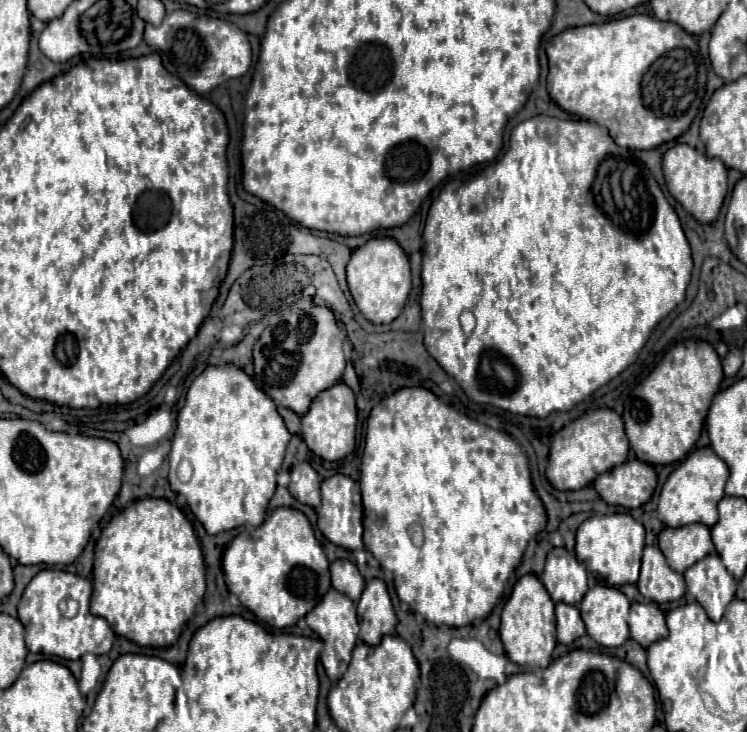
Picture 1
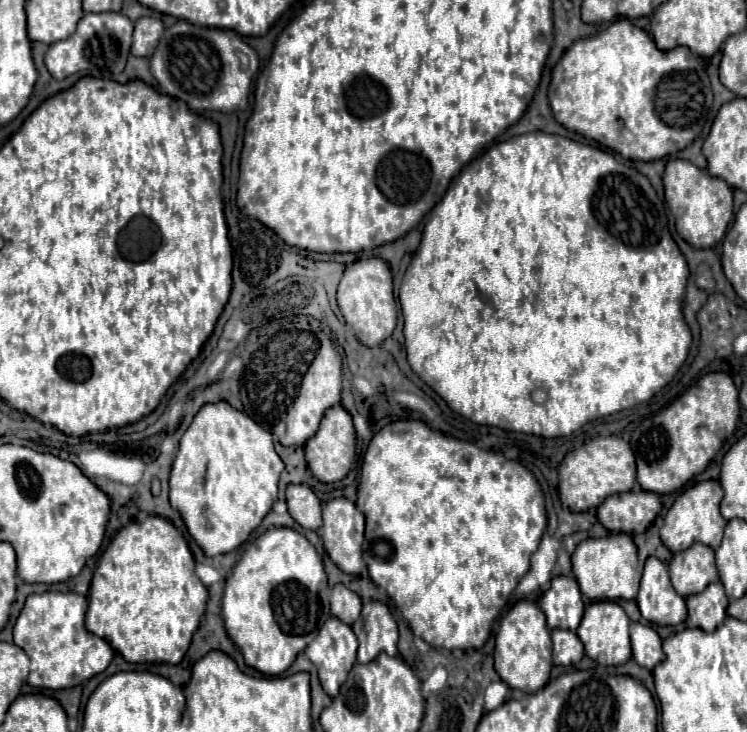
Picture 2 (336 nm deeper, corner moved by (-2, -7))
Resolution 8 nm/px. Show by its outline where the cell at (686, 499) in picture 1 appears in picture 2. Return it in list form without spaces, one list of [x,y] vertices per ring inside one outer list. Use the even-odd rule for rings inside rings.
[[[715,479],[699,481],[699,483],[691,485],[689,489],[685,489],[665,515],[665,523],[661,527],[661,541],[665,543],[665,547],[673,553],[687,549],[695,541],[705,543],[713,549],[719,547],[721,539],[723,539],[723,529],[727,523],[723,519],[723,515],[719,513],[721,499],[723,499],[723,489],[719,485],[719,481],[715,481]]]

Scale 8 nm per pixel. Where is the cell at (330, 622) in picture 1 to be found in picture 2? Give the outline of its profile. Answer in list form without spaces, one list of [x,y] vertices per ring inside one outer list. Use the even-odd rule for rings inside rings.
[[[329,617],[319,629],[315,641],[307,645],[305,655],[315,663],[319,681],[329,697],[339,693],[341,683],[347,679],[347,673],[355,663],[355,653],[357,637],[353,629],[337,617]]]

